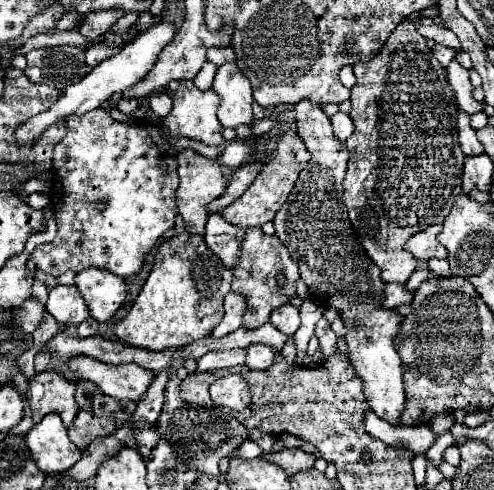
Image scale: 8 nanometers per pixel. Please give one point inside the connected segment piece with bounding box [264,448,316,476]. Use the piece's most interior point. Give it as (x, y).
(291, 461)

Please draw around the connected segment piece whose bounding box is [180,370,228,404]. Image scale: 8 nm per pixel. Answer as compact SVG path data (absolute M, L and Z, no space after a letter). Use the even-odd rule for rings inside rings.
M216 370L216 372L194 372L194 374L188 374L184 380L182 380L182 386L180 386L180 396L184 402L190 402L190 404L206 404L210 402L210 394L208 394L208 388L210 384L224 376L224 372L228 370Z

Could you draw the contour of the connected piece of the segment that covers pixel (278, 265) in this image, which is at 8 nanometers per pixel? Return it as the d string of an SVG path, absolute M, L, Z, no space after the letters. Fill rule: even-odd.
M252 226L246 228L246 236L240 244L240 260L234 264L234 280L232 280L232 292L242 294L246 298L246 310L242 316L242 326L252 330L262 324L270 322L270 314L280 308L282 304L290 304L290 300L296 296L296 282L300 280L300 272L296 262L288 256L286 246L280 242L278 236L268 236L260 228ZM284 274L286 286L284 290L278 288L276 278Z

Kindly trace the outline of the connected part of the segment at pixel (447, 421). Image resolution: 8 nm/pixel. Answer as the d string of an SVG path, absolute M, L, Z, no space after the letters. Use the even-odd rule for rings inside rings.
M438 414L438 416L434 416L432 420L430 420L430 430L434 432L434 434L444 434L446 430L450 430L452 428L452 424L454 424L454 418L452 418L452 414Z

